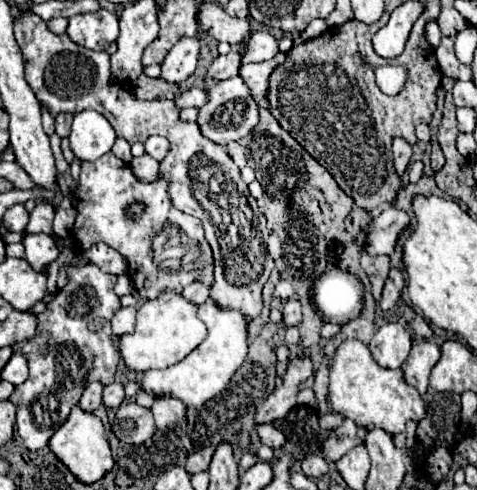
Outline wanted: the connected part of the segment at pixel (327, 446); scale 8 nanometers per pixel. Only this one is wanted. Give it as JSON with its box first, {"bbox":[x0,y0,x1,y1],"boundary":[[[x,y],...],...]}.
{"bbox":[324,419,368,461],"boundary":[[[346,419],[342,427],[330,431],[330,437],[324,443],[324,457],[326,461],[340,461],[348,451],[356,445],[364,443],[368,429],[354,425],[354,421]]]}

